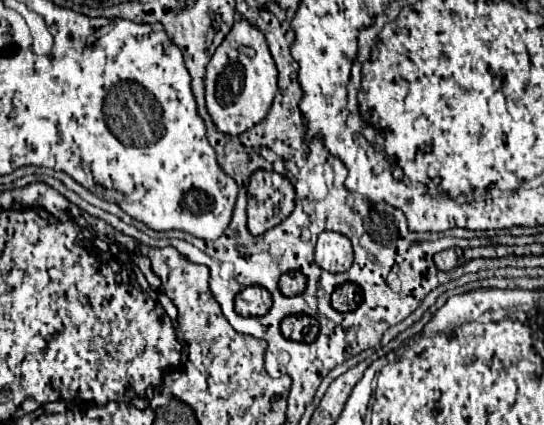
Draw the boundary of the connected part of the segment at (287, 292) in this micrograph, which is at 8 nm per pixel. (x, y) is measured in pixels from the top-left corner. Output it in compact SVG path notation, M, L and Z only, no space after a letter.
M289 271L289 273L283 273L281 279L279 279L279 289L285 297L295 297L295 295L301 295L305 291L305 275L301 271Z

